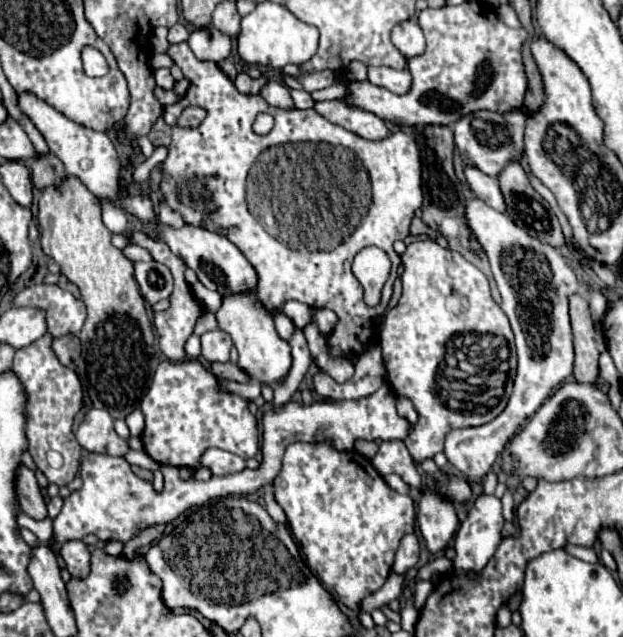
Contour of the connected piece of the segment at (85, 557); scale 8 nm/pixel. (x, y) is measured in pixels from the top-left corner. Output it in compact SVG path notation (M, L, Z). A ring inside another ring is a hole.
M68 540L60 546L60 556L72 576L88 574L90 570L90 548L82 540Z

